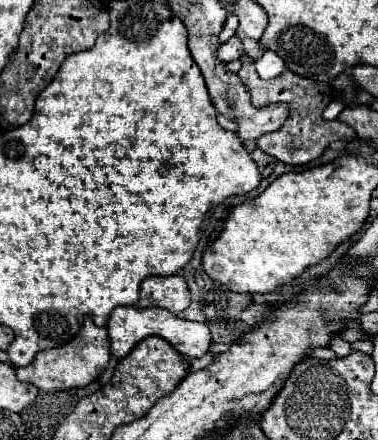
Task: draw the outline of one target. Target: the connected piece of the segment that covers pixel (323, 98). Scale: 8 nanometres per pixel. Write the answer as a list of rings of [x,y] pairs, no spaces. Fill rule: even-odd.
[[[242,55],[240,61],[242,61],[242,69],[238,71],[238,77],[244,83],[244,87],[248,89],[252,105],[270,105],[270,103],[288,103],[290,105],[290,117],[286,119],[282,129],[272,133],[272,135],[264,135],[264,137],[258,139],[258,147],[264,153],[268,153],[268,155],[272,155],[272,157],[276,157],[276,159],[280,159],[282,163],[288,163],[288,165],[306,165],[306,163],[318,159],[332,141],[356,139],[356,133],[350,125],[346,125],[338,119],[336,121],[322,119],[322,113],[332,101],[333,96],[332,93],[330,95],[321,93],[318,90],[318,81],[298,77],[290,71],[284,71],[278,77],[264,81],[264,79],[258,77],[258,73],[254,69],[254,61],[248,55]]]

